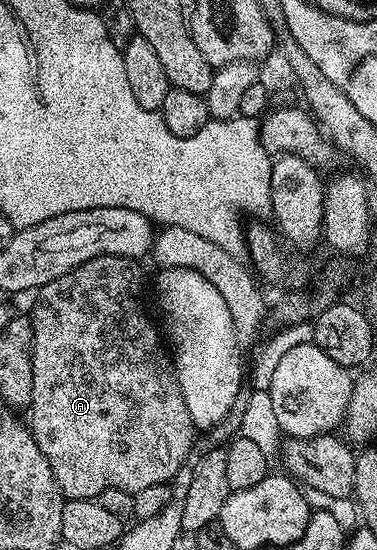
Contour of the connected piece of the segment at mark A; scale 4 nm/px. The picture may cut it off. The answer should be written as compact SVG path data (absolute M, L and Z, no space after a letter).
M103 255L102 257L96 257L95 259L87 259L87 263L83 263L82 265L75 267L73 270L67 271L66 274L60 275L57 279L52 279L51 282L37 289L35 293L37 298L33 301L33 313L31 312L31 320L33 323L33 386L31 387L31 399L27 406L27 414L29 413L29 417L27 416L27 424L32 432L33 438L35 439L35 443L39 447L39 451L43 451L43 455L47 459L47 463L55 475L58 487L61 488L61 492L69 499L74 497L95 499L100 493L107 491L108 489L122 489L123 491L133 494L135 491L139 491L139 487L152 487L155 483L164 485L172 482L173 477L181 468L183 468L186 462L188 462L185 460L188 459L189 452L193 449L193 433L195 434L195 426L191 419L191 411L187 411L187 403L183 403L183 391L179 387L177 371L173 368L170 354L167 352L166 346L163 344L162 334L159 332L159 329L159 334L157 334L157 329L153 326L152 319L145 314L145 305L141 302L141 269L137 265L140 264L138 264L134 258L120 257L119 255Z

